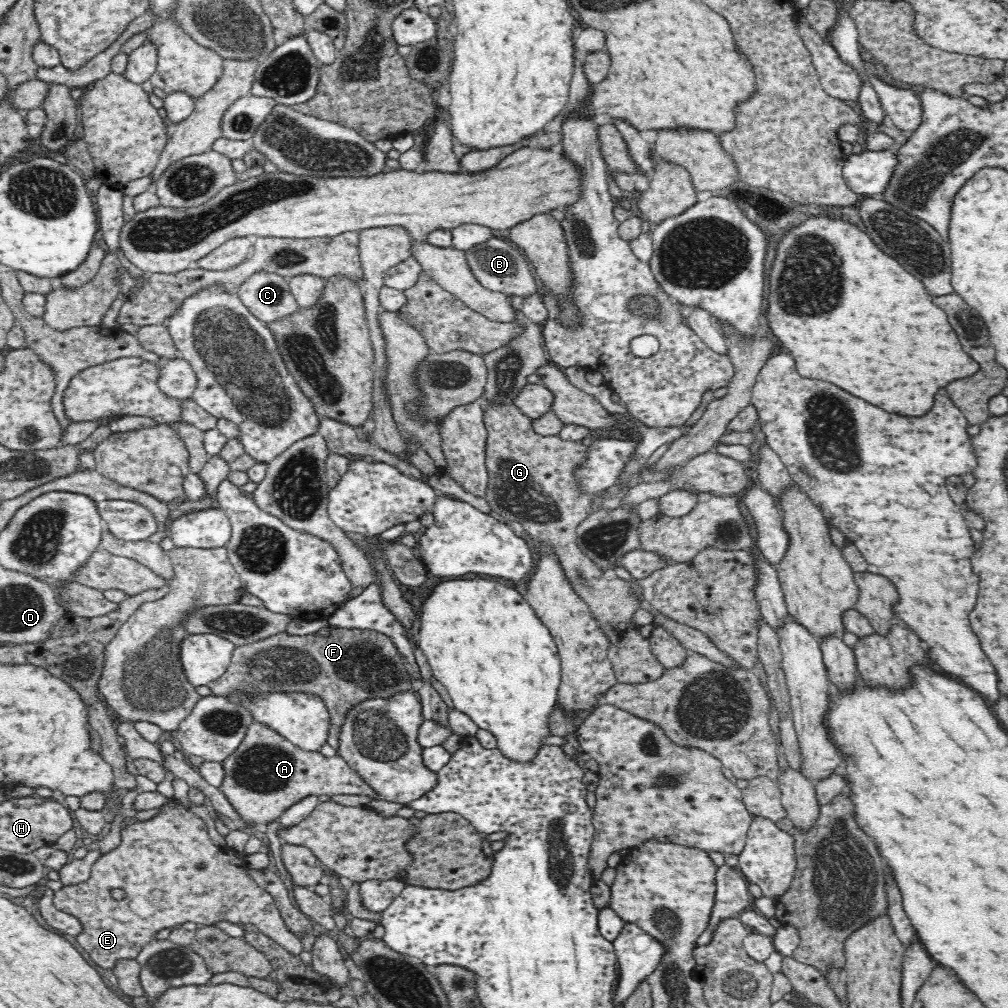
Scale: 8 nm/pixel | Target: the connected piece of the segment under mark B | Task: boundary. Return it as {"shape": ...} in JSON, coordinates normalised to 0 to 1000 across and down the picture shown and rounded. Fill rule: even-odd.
{"shape":[[[489,234],[478,242],[470,242],[466,248],[460,249],[460,255],[470,275],[481,287],[499,290],[503,293],[510,292],[518,297],[524,292],[532,291],[532,280],[524,267],[522,254],[500,236]]]}

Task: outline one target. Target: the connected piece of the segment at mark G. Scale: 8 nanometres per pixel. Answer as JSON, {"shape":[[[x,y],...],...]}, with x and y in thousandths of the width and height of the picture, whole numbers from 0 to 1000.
{"shape":[[[481,393],[477,396],[479,402],[479,420],[484,433],[482,435],[481,461],[484,467],[484,480],[480,495],[488,509],[495,514],[516,518],[520,524],[521,532],[528,536],[535,536],[540,541],[546,541],[552,553],[560,564],[562,574],[565,576],[567,584],[573,588],[585,603],[590,615],[595,618],[595,623],[605,634],[604,654],[612,678],[634,679],[646,677],[656,673],[659,661],[655,660],[653,654],[645,646],[644,633],[637,632],[633,628],[632,619],[628,619],[628,610],[634,604],[633,593],[637,594],[635,581],[625,579],[621,575],[611,573],[603,575],[601,567],[598,567],[587,556],[584,556],[572,542],[573,521],[585,512],[591,502],[589,492],[577,491],[569,481],[569,464],[575,460],[581,452],[581,442],[574,438],[560,437],[554,432],[532,431],[528,425],[528,416],[516,409],[510,401],[492,401],[483,397]]]}

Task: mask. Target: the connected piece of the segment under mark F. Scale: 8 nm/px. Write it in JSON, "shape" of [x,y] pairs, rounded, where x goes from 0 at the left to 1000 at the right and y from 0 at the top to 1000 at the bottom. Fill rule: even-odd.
{"shape":[[[319,618],[310,629],[288,630],[284,626],[267,631],[262,635],[244,638],[233,642],[224,667],[210,677],[207,682],[212,689],[224,690],[235,684],[244,689],[258,689],[272,687],[300,687],[313,688],[323,697],[328,710],[327,728],[324,736],[333,744],[336,741],[336,730],[343,709],[348,702],[363,693],[386,693],[399,687],[411,687],[411,671],[401,652],[383,629],[374,625],[357,625],[356,623],[335,623]]]}

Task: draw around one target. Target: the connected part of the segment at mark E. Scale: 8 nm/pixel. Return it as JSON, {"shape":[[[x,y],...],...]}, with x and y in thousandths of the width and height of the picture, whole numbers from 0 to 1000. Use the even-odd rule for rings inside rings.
{"shape":[[[164,798],[156,810],[122,819],[120,837],[100,848],[87,873],[56,884],[53,896],[79,913],[81,925],[74,931],[101,960],[110,961],[120,951],[134,951],[141,939],[154,932],[155,925],[183,915],[248,915],[288,946],[297,948],[300,935],[284,922],[271,889],[254,878],[244,861],[242,849],[212,837],[203,814],[194,807]],[[112,881],[120,881],[125,889],[115,894],[109,888]]]}

